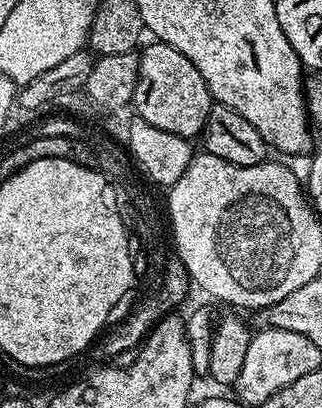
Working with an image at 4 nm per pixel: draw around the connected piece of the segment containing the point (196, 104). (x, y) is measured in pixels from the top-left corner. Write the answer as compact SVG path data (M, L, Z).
M151 42L144 52L138 53L138 58L134 115L149 122L149 126L157 126L157 130L169 130L169 134L188 138L198 137L213 103L209 86L205 86L205 78L201 78L201 70L197 70L181 50L173 50L173 46L158 42Z

